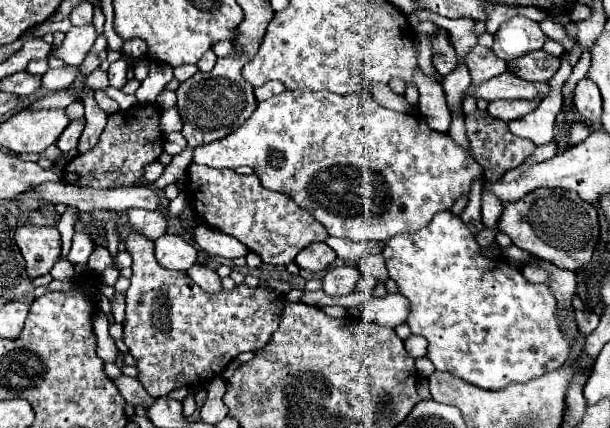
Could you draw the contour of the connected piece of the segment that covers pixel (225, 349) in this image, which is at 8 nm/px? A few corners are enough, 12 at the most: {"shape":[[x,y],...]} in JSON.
{"shape":[[125,211],[123,343],[151,397],[217,377],[279,327],[263,285],[205,293]]}

